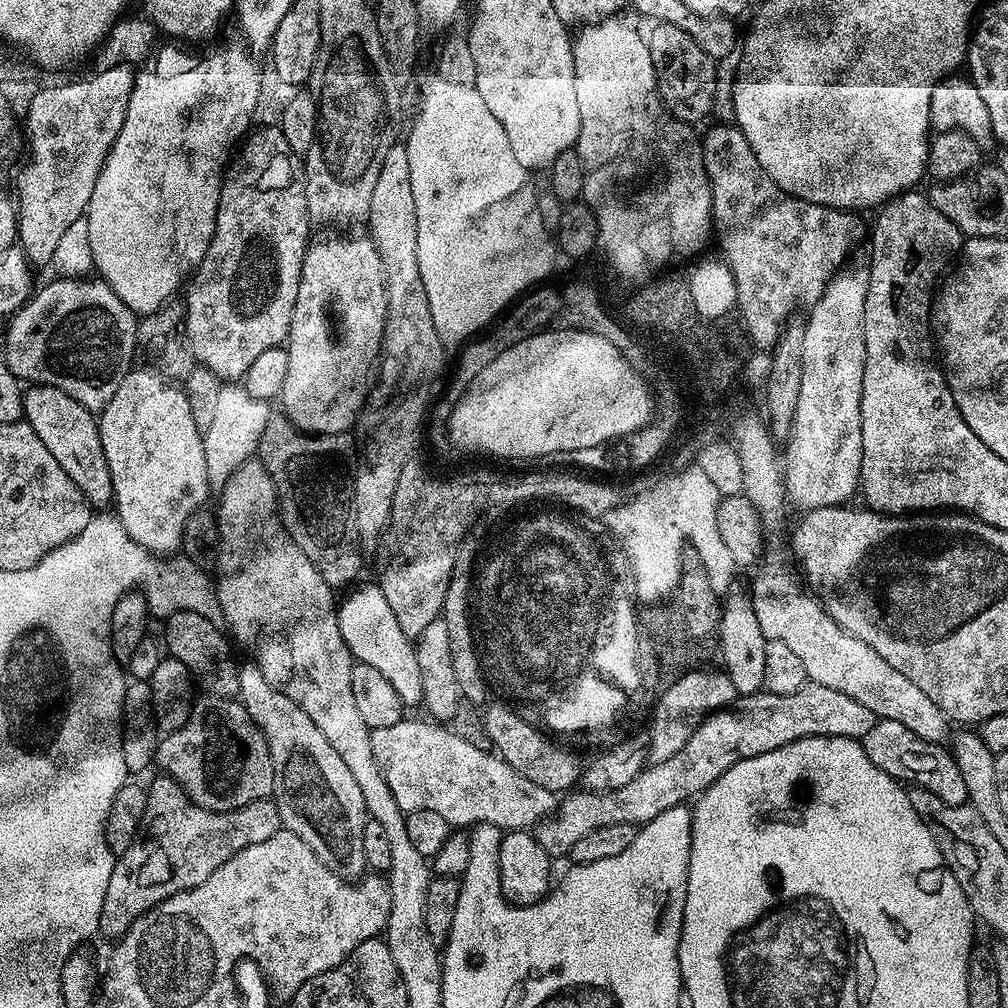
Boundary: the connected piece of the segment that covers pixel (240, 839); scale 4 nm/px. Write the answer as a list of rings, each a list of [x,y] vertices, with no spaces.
[[[156,774],[152,784],[147,785],[147,790],[146,814],[140,823],[140,832],[134,838],[130,850],[126,850],[126,854],[118,857],[114,870],[110,874],[110,886],[106,886],[106,902],[102,902],[99,935],[109,936],[109,941],[112,942],[124,936],[126,930],[130,930],[132,923],[142,914],[149,912],[156,904],[161,904],[163,900],[174,894],[185,892],[206,882],[206,878],[210,878],[210,874],[214,874],[214,870],[218,870],[222,862],[234,858],[238,850],[246,850],[246,846],[254,846],[257,842],[266,842],[270,834],[274,834],[282,827],[278,806],[272,798],[255,800],[238,810],[215,812],[194,803],[184,793],[184,787],[167,774]]]

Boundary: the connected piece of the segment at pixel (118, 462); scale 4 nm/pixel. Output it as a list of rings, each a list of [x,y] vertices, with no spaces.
[[[139,366],[133,367],[122,378],[122,382],[118,386],[118,390],[114,390],[114,398],[110,398],[110,402],[105,406],[103,412],[99,413],[98,423],[100,426],[100,437],[102,438],[102,450],[106,454],[106,466],[110,466],[110,478],[112,479],[112,494],[114,497],[114,515],[122,522],[122,526],[126,530],[126,534],[130,534],[130,538],[134,538],[134,542],[138,542],[138,546],[142,546],[147,550],[155,554],[157,557],[164,558],[169,554],[176,554],[181,551],[181,540],[183,538],[183,527],[186,526],[187,519],[196,511],[203,509],[208,504],[208,492],[210,493],[210,485],[208,482],[208,475],[206,474],[206,450],[204,449],[204,434],[200,431],[198,426],[195,425],[194,417],[190,412],[190,403],[187,394],[184,393],[183,387],[179,383],[173,382],[164,375],[163,372],[157,370],[152,366],[144,366],[148,368],[139,368]]]

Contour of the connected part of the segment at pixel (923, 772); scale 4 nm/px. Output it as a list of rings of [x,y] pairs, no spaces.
[[[881,719],[870,726],[870,734],[864,736],[862,743],[866,758],[870,758],[870,762],[874,762],[878,770],[890,774],[898,781],[930,790],[930,794],[936,794],[950,806],[968,803],[962,770],[958,770],[958,762],[943,743],[935,744],[926,738],[920,738],[918,734],[914,734],[914,730],[902,726],[902,722]]]

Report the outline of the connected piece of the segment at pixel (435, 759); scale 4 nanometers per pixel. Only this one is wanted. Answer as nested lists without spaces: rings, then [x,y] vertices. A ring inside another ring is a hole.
[[[402,718],[394,722],[394,726],[371,729],[374,758],[398,806],[405,814],[429,808],[442,814],[442,818],[446,818],[446,822],[453,826],[493,824],[502,830],[532,830],[544,817],[556,811],[557,793],[546,790],[542,786],[534,786],[530,778],[518,774],[514,766],[501,760],[499,755],[493,754],[487,747],[479,748],[478,745],[471,744],[466,737],[451,732],[448,726],[424,720]]]

